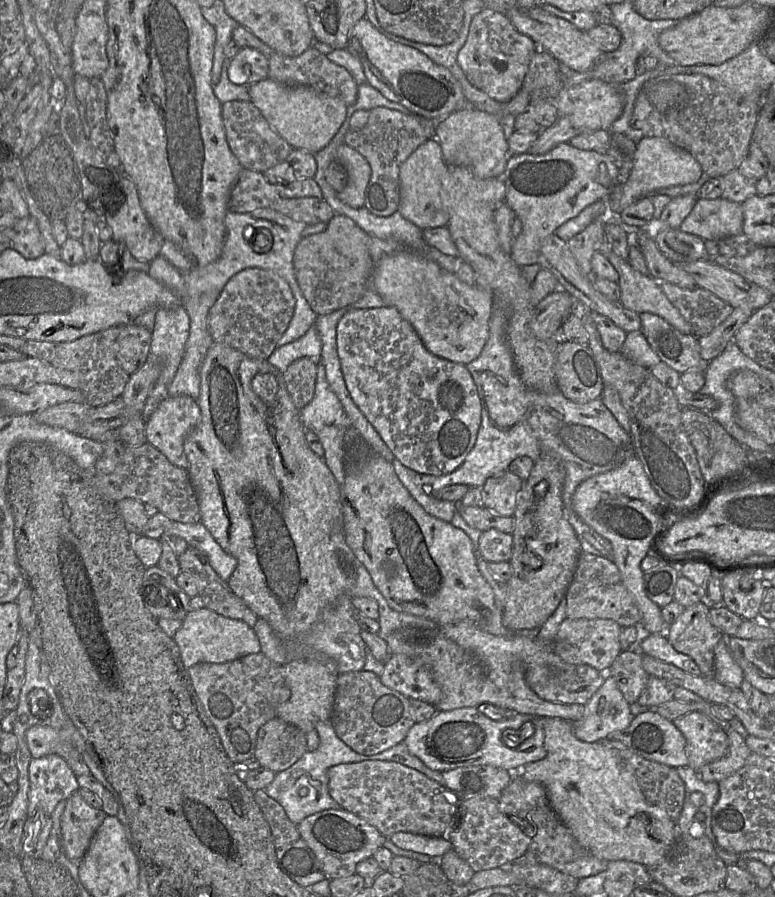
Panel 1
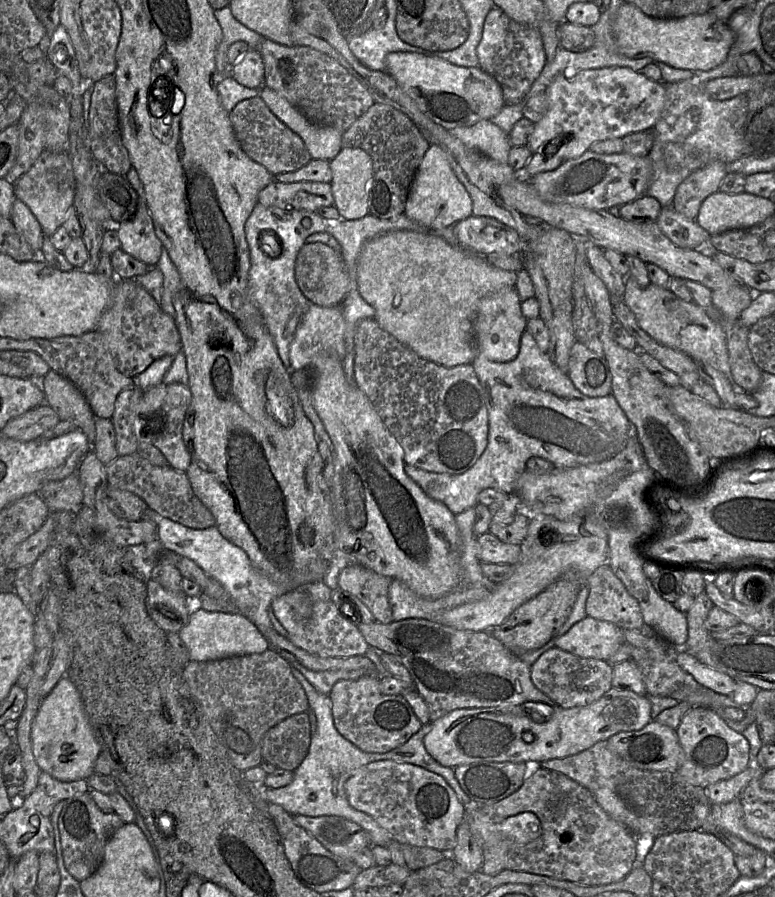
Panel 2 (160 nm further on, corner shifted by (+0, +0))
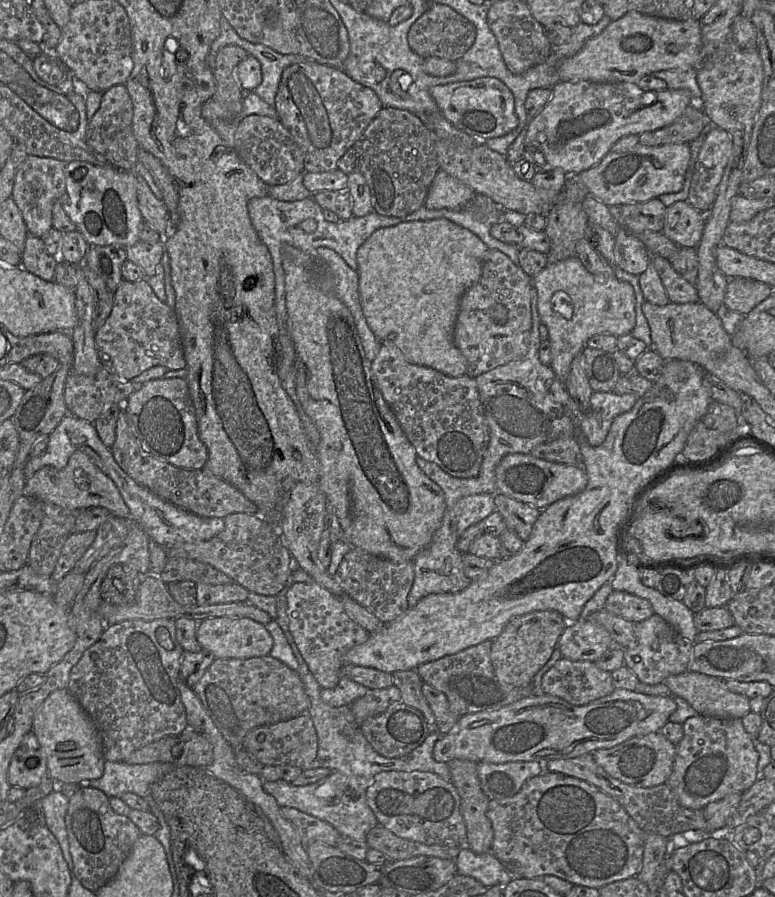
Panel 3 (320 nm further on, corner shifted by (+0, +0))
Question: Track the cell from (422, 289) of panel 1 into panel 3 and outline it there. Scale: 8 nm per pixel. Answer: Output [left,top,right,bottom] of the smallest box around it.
[356,218,488,377]

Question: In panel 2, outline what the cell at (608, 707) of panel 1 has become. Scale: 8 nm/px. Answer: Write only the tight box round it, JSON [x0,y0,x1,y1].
[424,687,652,768]

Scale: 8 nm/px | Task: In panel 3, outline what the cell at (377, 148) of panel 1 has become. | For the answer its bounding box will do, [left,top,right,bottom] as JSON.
[338,107,440,217]

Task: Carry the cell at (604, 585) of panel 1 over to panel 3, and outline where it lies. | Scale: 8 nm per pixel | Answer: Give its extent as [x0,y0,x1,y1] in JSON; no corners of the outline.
[604,590,654,623]

